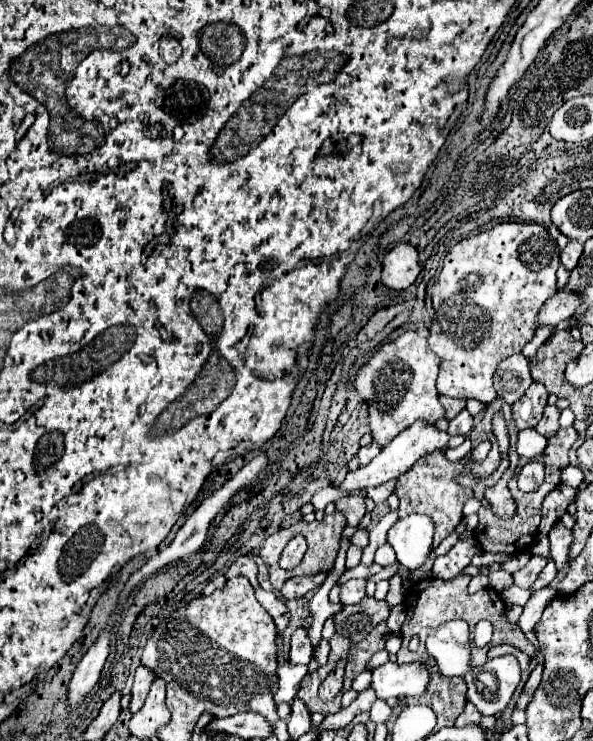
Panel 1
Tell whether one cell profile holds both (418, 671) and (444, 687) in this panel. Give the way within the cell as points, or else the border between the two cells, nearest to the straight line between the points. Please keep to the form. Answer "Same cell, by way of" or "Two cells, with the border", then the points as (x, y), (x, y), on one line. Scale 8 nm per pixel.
Two cells, with the border (407, 698), (422, 696), (427, 691), (427, 686), (431, 683), (431, 675), (434, 670), (433, 665)

